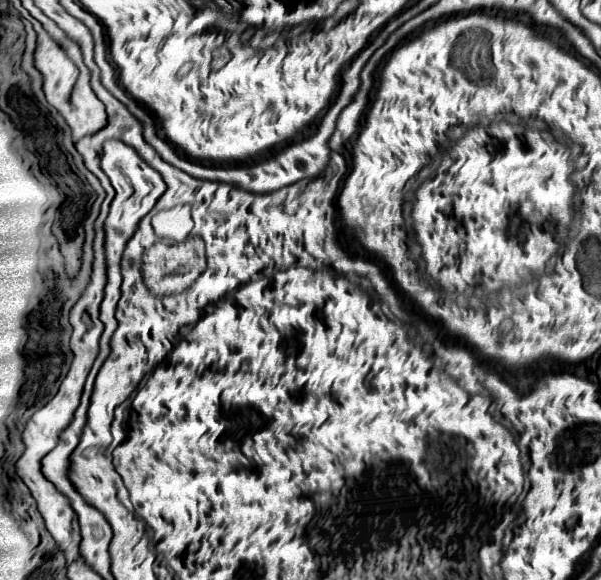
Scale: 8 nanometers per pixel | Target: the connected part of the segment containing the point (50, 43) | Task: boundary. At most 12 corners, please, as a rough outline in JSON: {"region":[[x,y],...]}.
{"region":[[31,17],[33,63],[55,109],[69,103],[77,67]]}

